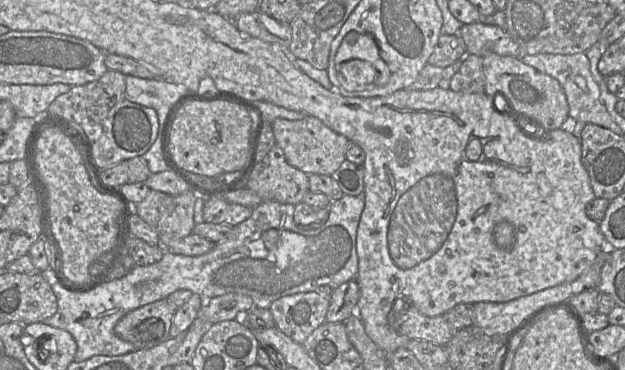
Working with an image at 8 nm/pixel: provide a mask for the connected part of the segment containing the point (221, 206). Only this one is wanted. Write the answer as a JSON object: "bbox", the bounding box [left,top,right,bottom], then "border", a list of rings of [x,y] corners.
{"bbox":[203,197,254,226],"border":[[[215,197],[204,199],[203,218],[207,223],[236,226],[248,219],[254,208]]]}

